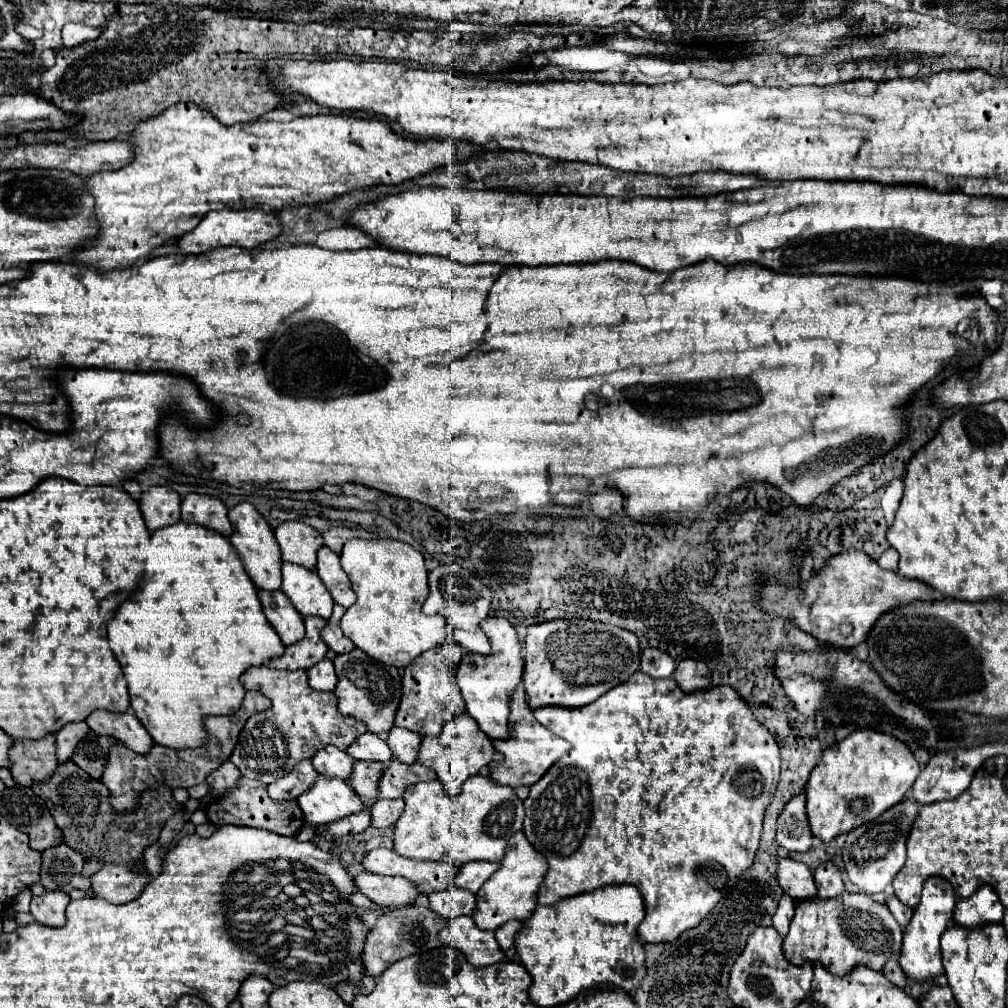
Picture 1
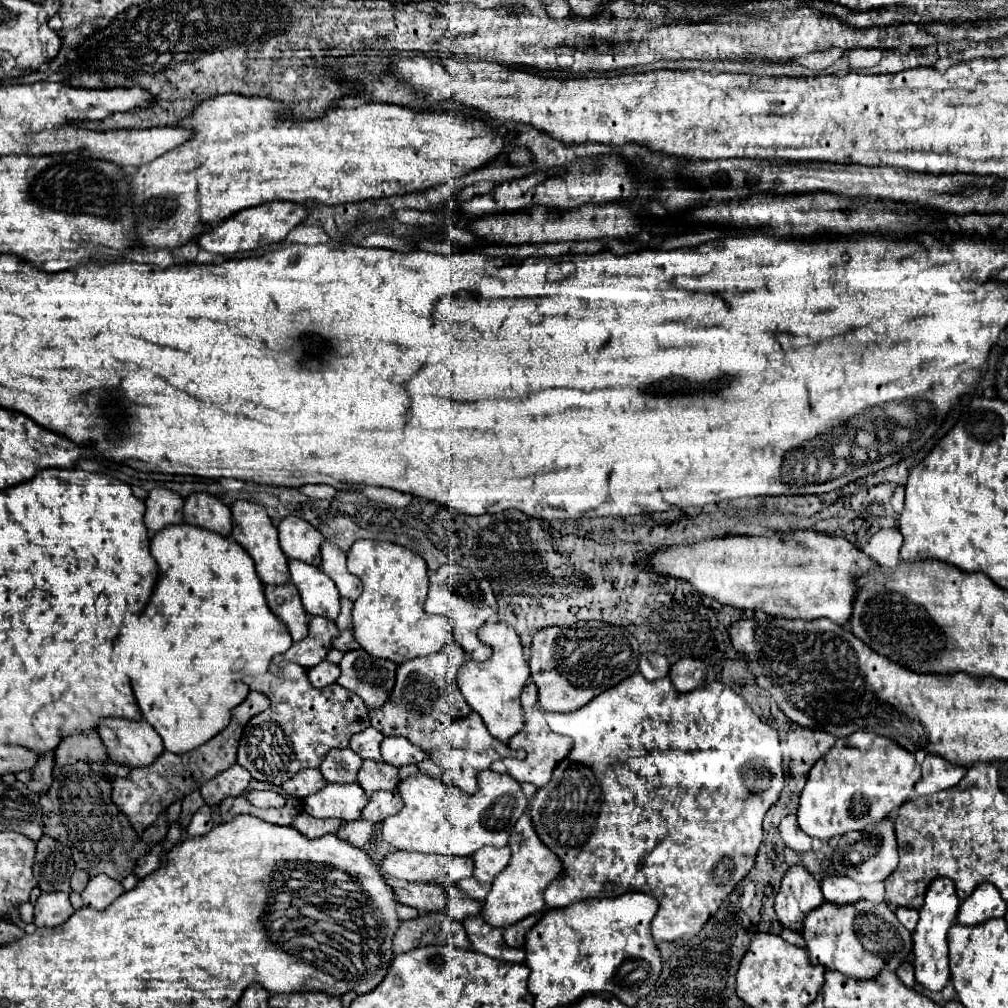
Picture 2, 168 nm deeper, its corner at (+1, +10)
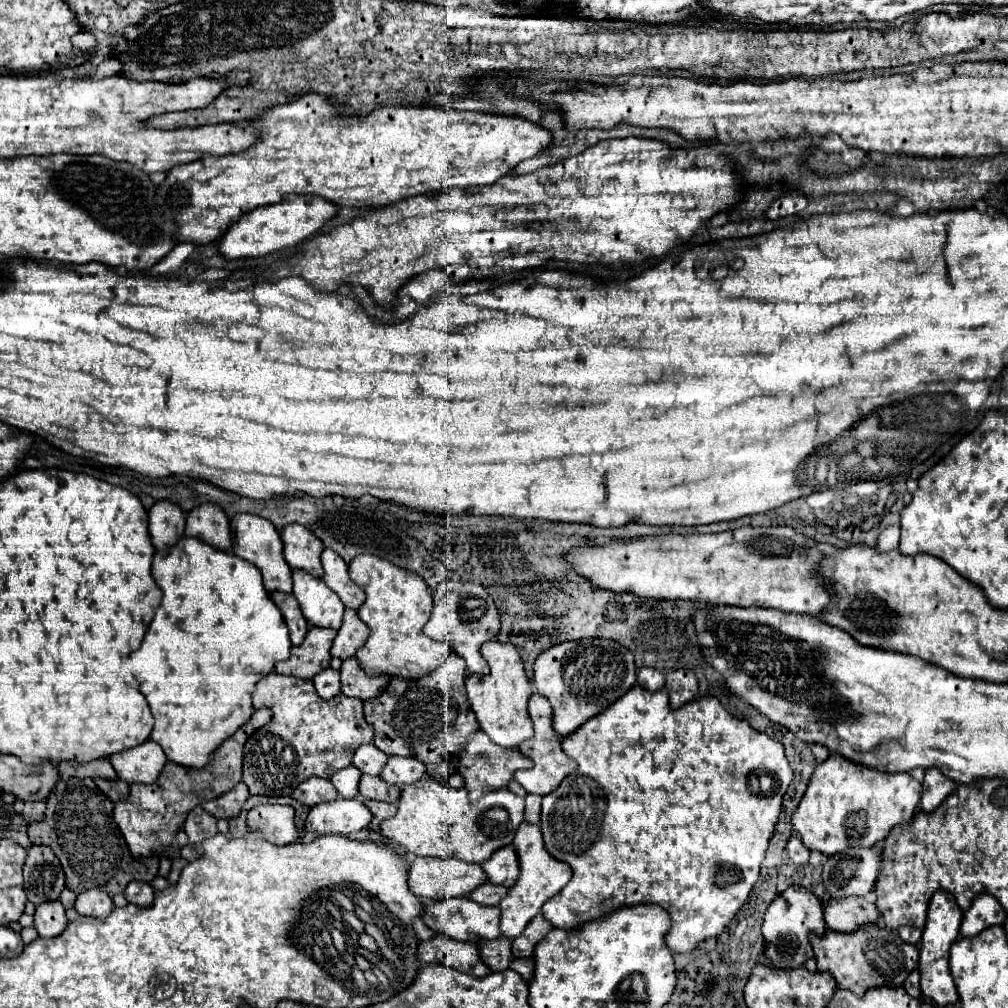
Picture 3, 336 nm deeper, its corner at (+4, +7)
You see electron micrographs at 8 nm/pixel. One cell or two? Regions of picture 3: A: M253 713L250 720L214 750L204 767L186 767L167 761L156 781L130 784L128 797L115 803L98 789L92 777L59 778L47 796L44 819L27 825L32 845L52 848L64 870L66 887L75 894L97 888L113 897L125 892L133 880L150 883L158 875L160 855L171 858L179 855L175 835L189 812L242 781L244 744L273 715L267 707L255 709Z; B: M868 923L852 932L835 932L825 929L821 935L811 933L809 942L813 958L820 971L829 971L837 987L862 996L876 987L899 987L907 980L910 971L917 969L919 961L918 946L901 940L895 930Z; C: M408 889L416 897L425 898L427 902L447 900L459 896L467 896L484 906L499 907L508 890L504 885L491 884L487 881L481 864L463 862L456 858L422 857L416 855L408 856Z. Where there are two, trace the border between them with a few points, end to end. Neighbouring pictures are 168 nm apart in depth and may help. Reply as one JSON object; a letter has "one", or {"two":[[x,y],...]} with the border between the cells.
{"A":{"two":[[113,803],[113,820],[128,849],[135,856],[147,856],[153,851],[160,854]]},"B":"one","C":{"two":[[486,881],[476,887],[466,895]]}}

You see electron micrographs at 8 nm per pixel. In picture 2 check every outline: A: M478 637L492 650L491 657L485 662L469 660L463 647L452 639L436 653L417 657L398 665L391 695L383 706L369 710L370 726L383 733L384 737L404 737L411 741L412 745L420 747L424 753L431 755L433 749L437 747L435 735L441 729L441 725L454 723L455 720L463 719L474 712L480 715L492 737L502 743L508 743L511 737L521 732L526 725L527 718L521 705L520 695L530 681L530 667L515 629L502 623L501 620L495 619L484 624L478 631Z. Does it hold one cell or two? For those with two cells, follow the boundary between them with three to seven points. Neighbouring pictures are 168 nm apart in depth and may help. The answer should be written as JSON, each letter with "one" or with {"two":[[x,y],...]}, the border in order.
{"A":{"two":[[469,660],[458,669],[456,679],[463,700],[472,711]]}}

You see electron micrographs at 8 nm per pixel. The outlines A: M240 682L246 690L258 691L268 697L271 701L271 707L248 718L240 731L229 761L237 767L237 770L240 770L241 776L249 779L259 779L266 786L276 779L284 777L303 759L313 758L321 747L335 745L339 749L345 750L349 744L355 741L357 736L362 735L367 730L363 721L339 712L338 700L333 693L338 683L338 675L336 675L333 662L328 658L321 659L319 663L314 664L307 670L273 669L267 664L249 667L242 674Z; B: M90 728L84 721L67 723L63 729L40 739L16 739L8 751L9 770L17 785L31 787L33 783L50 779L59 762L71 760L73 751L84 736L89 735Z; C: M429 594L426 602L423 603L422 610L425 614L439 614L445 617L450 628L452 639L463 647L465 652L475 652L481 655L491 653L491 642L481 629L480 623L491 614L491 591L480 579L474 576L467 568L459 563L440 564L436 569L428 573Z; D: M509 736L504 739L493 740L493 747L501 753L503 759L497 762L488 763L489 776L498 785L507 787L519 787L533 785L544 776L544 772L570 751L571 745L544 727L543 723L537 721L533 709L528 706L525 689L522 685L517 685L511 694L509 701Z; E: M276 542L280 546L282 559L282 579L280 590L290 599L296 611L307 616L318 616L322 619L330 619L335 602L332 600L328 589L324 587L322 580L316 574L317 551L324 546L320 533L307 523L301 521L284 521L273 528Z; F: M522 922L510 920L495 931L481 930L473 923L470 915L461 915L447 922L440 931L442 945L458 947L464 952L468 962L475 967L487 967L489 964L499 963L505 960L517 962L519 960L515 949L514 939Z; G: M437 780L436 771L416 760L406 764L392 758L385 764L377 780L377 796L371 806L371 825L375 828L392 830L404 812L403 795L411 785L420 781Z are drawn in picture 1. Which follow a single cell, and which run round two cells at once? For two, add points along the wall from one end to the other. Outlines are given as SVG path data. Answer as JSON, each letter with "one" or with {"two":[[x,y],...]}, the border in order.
{"A":{"two":[[307,670],[307,680],[314,689],[332,692]]},"B":{"two":[[54,734],[55,756],[59,761]]},"C":"one","D":"one","E":{"two":[[283,562],[294,562],[314,570]]},"F":{"two":[[494,931],[495,940],[505,959]]},"G":{"two":[[402,798],[382,798],[375,801]]}}

